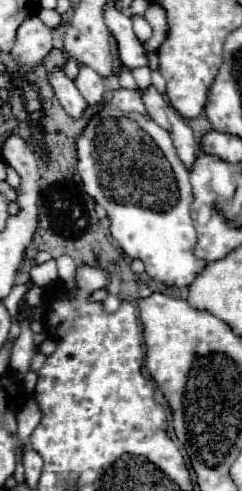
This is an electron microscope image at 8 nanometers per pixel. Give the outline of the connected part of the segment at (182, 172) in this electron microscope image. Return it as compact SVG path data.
M118 89L112 95L112 101L104 103L102 109L92 115L84 133L76 137L76 169L82 177L84 191L108 211L110 235L130 259L140 259L146 267L150 279L160 281L168 287L188 287L206 261L194 257L192 249L196 243L196 231L190 219L192 189L188 179L188 169L176 155L172 137L162 129L142 107L142 101L134 89Z

